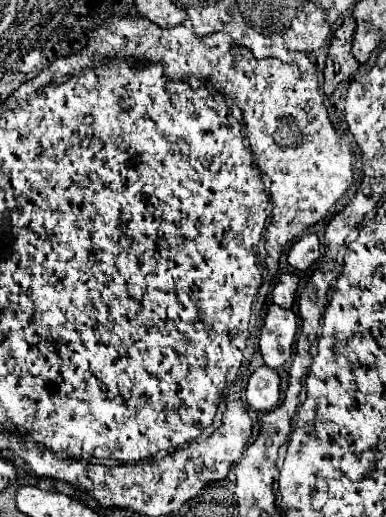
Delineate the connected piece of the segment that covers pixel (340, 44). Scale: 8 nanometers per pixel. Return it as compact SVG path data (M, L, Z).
M347 16L343 20L341 28L331 38L331 46L327 50L327 62L325 62L325 70L323 70L323 74L325 74L323 90L327 96L337 88L339 82L349 80L359 68L359 62L351 54L353 32L355 32L355 18Z

